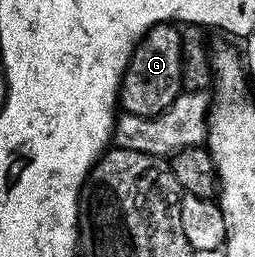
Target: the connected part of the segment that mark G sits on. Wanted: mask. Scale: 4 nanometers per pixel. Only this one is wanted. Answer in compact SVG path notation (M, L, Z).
M159 23L148 30L134 49L120 82L118 103L127 114L161 115L182 94L182 41L180 27Z

